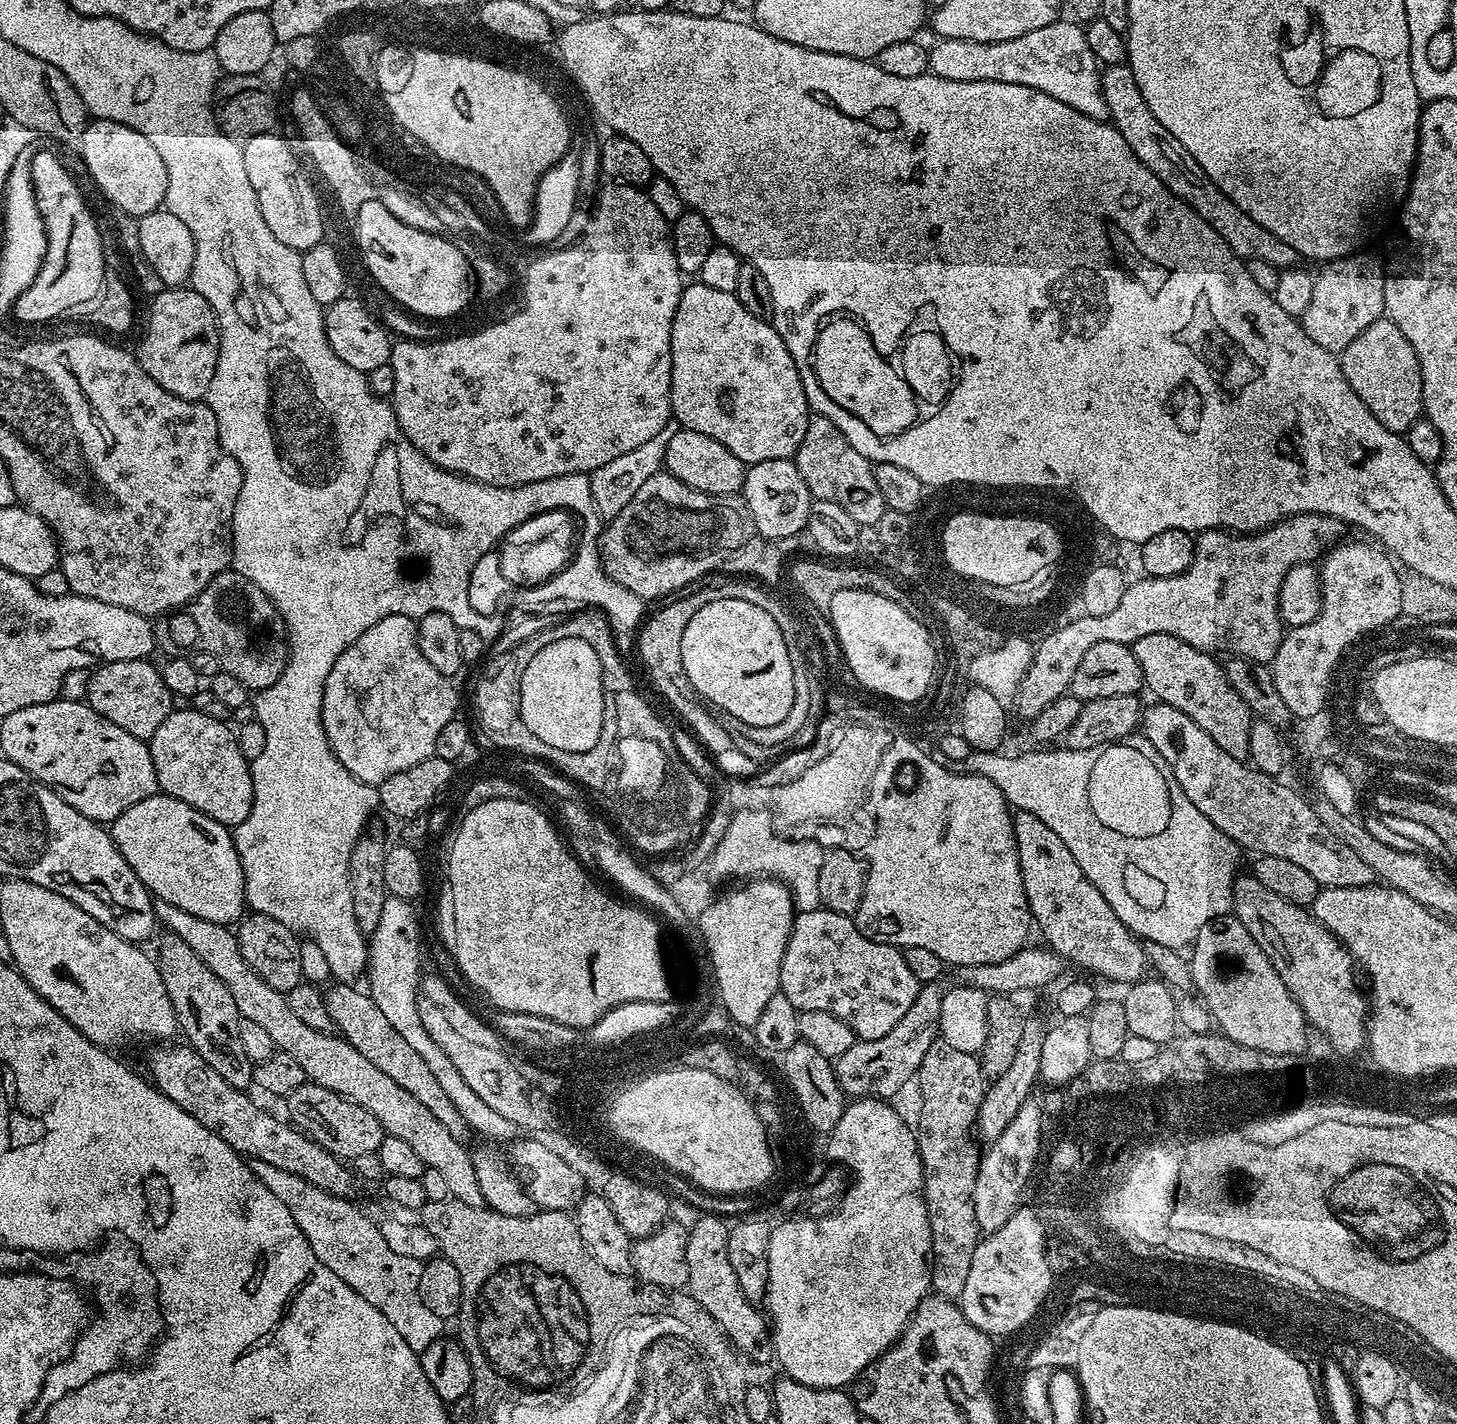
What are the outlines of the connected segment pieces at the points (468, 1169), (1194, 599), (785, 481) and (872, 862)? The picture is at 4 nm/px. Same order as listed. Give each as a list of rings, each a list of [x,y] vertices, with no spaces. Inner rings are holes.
[[[156,900],[155,905],[157,921],[163,927],[165,924],[164,928],[169,933],[190,946],[194,954],[222,980],[223,985],[230,990],[241,1017],[263,1026],[276,1049],[290,1054],[290,1058],[294,1058],[294,1062],[302,1066],[305,1077],[311,1083],[326,1086],[326,1090],[334,1090],[346,1099],[358,1102],[358,1106],[366,1106],[366,1110],[370,1110],[370,1114],[374,1114],[374,1118],[382,1122],[387,1135],[404,1139],[426,1166],[431,1165],[438,1170],[438,1174],[442,1174],[451,1199],[467,1204],[481,1203],[478,1171],[472,1165],[472,1156],[464,1149],[465,1145],[448,1135],[446,1126],[442,1126],[442,1122],[438,1122],[438,1118],[434,1118],[434,1114],[430,1114],[430,1110],[426,1110],[426,1106],[422,1106],[418,1098],[406,1094],[406,1090],[398,1086],[394,1078],[386,1078],[386,1074],[382,1074],[382,1070],[378,1070],[374,1062],[369,1062],[364,1055],[358,1054],[358,1050],[354,1050],[354,1046],[350,1046],[350,1042],[342,1035],[306,1026],[306,1022],[302,1022],[302,1018],[298,1018],[298,1014],[290,1010],[287,995],[262,982],[262,978],[258,978],[246,958],[242,958],[236,933],[229,925],[206,922],[206,918],[186,914],[186,910],[178,910],[178,906],[170,906],[170,902],[165,900]],[[432,1140],[436,1140],[440,1147],[440,1153],[433,1160]]]
[[[1302,514],[1301,516],[1290,516],[1278,521],[1276,524],[1270,525],[1269,528],[1262,532],[1254,532],[1251,534],[1233,534],[1225,532],[1219,528],[1211,528],[1209,532],[1201,532],[1195,537],[1196,545],[1194,546],[1194,558],[1192,565],[1182,574],[1174,574],[1170,578],[1158,578],[1157,576],[1149,576],[1147,578],[1133,579],[1128,585],[1128,589],[1122,594],[1118,606],[1110,614],[1102,614],[1095,616],[1091,620],[1080,620],[1072,627],[1064,628],[1064,631],[1056,632],[1051,639],[1045,640],[1043,647],[1040,648],[1038,654],[1030,662],[1030,666],[1026,670],[1026,674],[1022,678],[1022,682],[1018,686],[1014,697],[1014,705],[1016,704],[1016,712],[1024,719],[1024,722],[1031,722],[1038,714],[1042,714],[1042,710],[1046,706],[1050,706],[1050,702],[1054,702],[1054,698],[1065,695],[1072,687],[1072,679],[1074,678],[1074,670],[1078,670],[1078,662],[1082,662],[1082,654],[1086,654],[1086,650],[1090,650],[1090,646],[1094,646],[1098,642],[1122,642],[1123,644],[1132,645],[1138,642],[1138,638],[1146,638],[1146,634],[1170,634],[1174,638],[1178,638],[1182,642],[1186,642],[1190,646],[1194,646],[1198,650],[1209,654],[1221,654],[1220,652],[1228,652],[1232,656],[1242,656],[1245,660],[1256,660],[1260,664],[1268,664],[1268,657],[1271,655],[1272,649],[1277,649],[1280,645],[1282,635],[1282,621],[1280,618],[1280,591],[1282,590],[1282,578],[1286,578],[1286,574],[1294,566],[1299,564],[1310,564],[1319,561],[1321,557],[1327,553],[1328,549],[1341,543],[1345,539],[1344,531],[1346,525],[1343,520],[1336,520],[1333,516],[1319,516],[1319,514]]]
[[[771,460],[751,465],[744,473],[742,495],[752,515],[757,536],[777,540],[797,536],[807,529],[814,498],[792,460]]]
[[[904,742],[904,744],[898,744],[898,748],[902,748],[900,757],[902,757],[906,765],[911,767],[914,765],[924,772],[937,772],[938,776],[936,784],[927,784],[926,781],[920,780],[913,792],[900,790],[899,792],[892,792],[892,798],[886,798],[886,814],[884,816],[889,816],[895,823],[881,827],[880,838],[873,842],[872,854],[867,858],[868,881],[866,882],[866,890],[858,913],[860,933],[871,940],[882,940],[886,944],[893,944],[893,946],[901,950],[912,946],[922,946],[923,949],[936,954],[948,966],[952,966],[952,964],[956,964],[955,966],[990,964],[1010,958],[1019,948],[1025,947],[1029,943],[1028,931],[1030,933],[1033,931],[1034,921],[1032,912],[1028,909],[1028,899],[1022,886],[1022,870],[1018,862],[1018,850],[1016,849],[1016,839],[1012,829],[1013,813],[1010,811],[1008,799],[1004,797],[1002,790],[998,790],[998,786],[994,786],[994,782],[990,782],[985,776],[965,774],[960,770],[948,772],[946,768],[948,766],[937,757],[932,758],[922,746],[914,748],[909,742]],[[901,804],[909,804],[908,812],[910,815],[916,816],[916,820],[910,821],[909,824],[904,820],[900,820],[899,806]]]

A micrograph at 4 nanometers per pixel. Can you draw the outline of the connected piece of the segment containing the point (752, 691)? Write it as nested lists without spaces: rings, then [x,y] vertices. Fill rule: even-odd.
[[[740,594],[710,602],[687,623],[681,652],[695,695],[750,726],[774,726],[794,706],[794,671],[786,642],[765,605],[743,600]]]

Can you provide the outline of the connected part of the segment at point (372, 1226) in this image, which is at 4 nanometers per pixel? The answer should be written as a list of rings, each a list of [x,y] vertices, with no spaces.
[[[251,1161],[254,1174],[286,1205],[286,1210],[294,1214],[294,1222],[298,1222],[298,1230],[306,1234],[306,1242],[310,1242],[310,1250],[318,1254],[318,1262],[330,1266],[350,1290],[362,1294],[370,1306],[378,1306],[382,1314],[402,1334],[402,1339],[410,1350],[421,1353],[439,1336],[445,1335],[446,1322],[438,1314],[433,1314],[422,1302],[418,1294],[418,1282],[422,1278],[423,1263],[414,1258],[394,1254],[380,1233],[380,1225],[372,1221],[360,1208],[355,1208],[352,1200],[343,1200],[334,1194],[328,1194],[318,1186],[311,1184],[306,1178],[298,1178],[298,1174],[288,1174],[286,1170],[278,1170],[270,1166],[270,1162]]]

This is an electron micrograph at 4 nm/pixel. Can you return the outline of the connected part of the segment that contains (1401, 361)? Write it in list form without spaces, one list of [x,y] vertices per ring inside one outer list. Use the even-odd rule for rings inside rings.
[[[1381,318],[1370,322],[1370,326],[1366,326],[1366,330],[1362,330],[1362,334],[1358,334],[1358,338],[1354,338],[1354,342],[1350,342],[1350,346],[1346,346],[1343,352],[1339,353],[1338,359],[1342,366],[1342,374],[1346,374],[1346,382],[1350,382],[1350,390],[1354,390],[1354,394],[1358,394],[1362,402],[1366,402],[1370,414],[1374,414],[1374,418],[1378,418],[1378,422],[1382,422],[1386,430],[1404,434],[1410,426],[1414,426],[1416,420],[1421,419],[1424,403],[1418,354],[1414,354],[1414,346],[1410,346],[1406,334],[1398,330],[1393,320]]]

